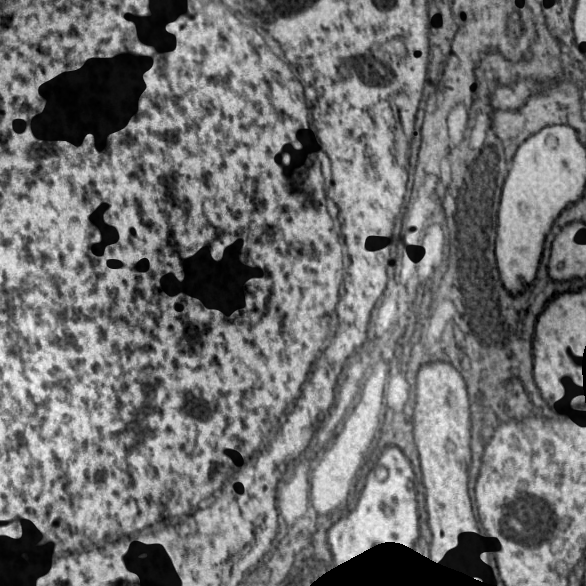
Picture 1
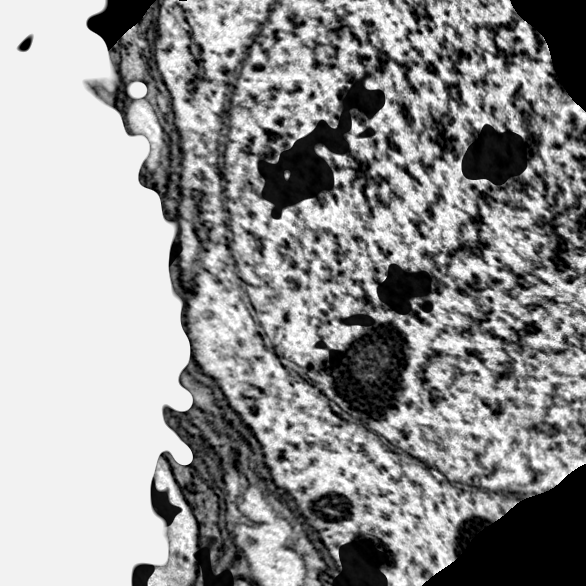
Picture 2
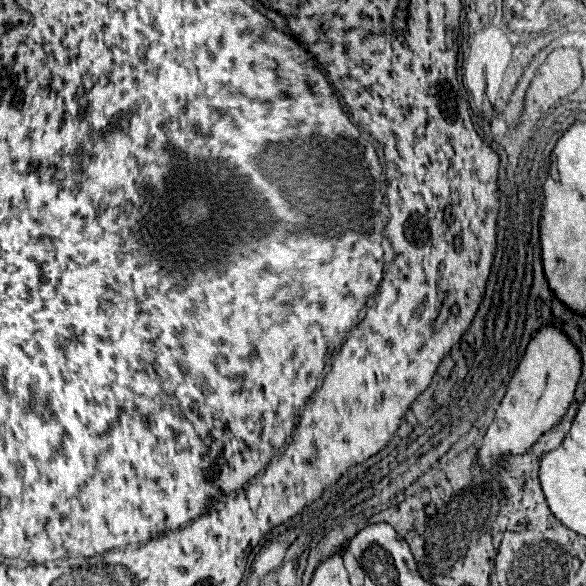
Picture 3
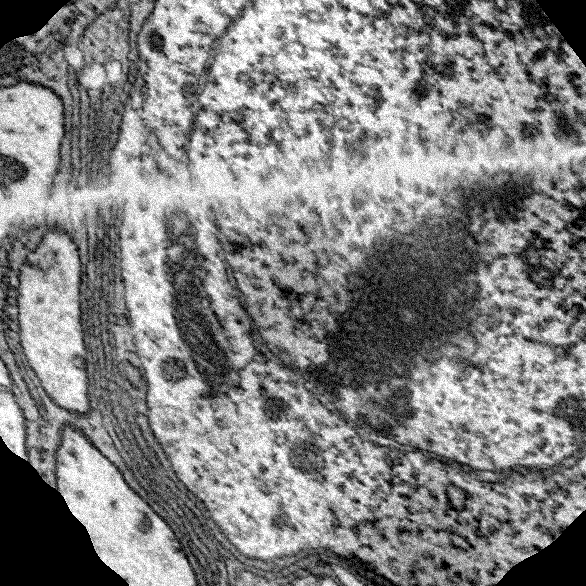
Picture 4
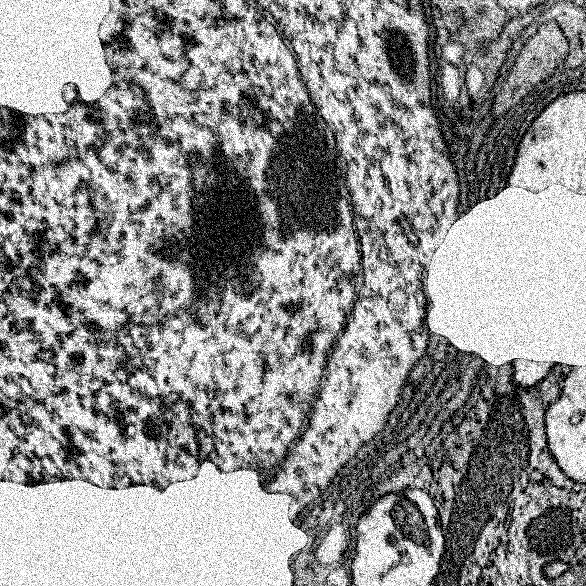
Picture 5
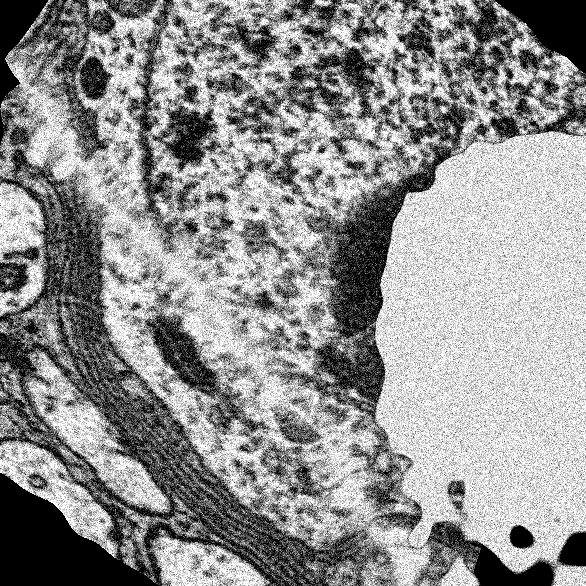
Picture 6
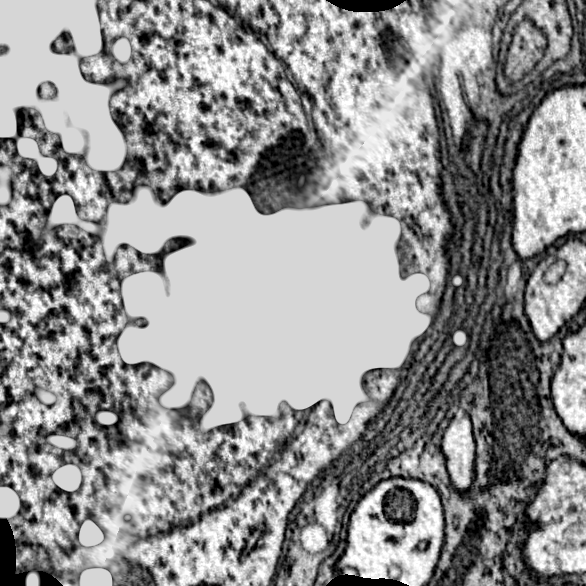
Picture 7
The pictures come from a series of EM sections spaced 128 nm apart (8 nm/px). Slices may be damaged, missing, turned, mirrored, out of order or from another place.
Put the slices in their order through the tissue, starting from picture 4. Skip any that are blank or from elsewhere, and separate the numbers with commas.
4, 6, 3, 5, 7, 2, 1

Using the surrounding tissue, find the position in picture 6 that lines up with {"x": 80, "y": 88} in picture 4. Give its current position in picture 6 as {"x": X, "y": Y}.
{"x": 46, "y": 180}

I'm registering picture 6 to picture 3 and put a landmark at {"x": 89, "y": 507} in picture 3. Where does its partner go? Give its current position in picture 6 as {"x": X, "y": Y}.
{"x": 205, "y": 5}

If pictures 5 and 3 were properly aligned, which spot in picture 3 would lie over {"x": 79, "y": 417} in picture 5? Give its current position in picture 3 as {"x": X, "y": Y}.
{"x": 58, "y": 392}

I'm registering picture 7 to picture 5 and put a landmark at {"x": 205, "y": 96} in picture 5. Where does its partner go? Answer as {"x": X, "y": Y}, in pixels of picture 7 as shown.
{"x": 191, "y": 111}

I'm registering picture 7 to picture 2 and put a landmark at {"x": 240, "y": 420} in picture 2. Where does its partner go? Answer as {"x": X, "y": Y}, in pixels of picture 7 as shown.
{"x": 425, "y": 214}

